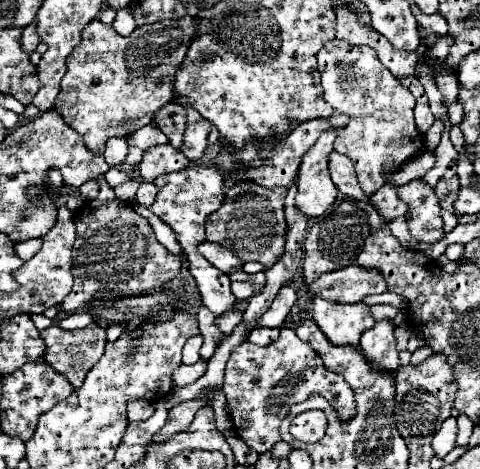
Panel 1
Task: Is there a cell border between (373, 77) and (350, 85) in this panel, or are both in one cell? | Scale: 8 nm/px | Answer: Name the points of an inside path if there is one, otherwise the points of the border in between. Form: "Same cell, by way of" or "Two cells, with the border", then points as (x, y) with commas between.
Same cell, by way of (362, 83)

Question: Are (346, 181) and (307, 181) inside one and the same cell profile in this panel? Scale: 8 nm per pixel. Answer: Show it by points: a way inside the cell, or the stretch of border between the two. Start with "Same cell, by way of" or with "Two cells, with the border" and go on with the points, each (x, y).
Two cells, with the border (333, 151), (329, 155), (328, 166), (332, 182), (337, 186), (337, 191), (339, 192)

